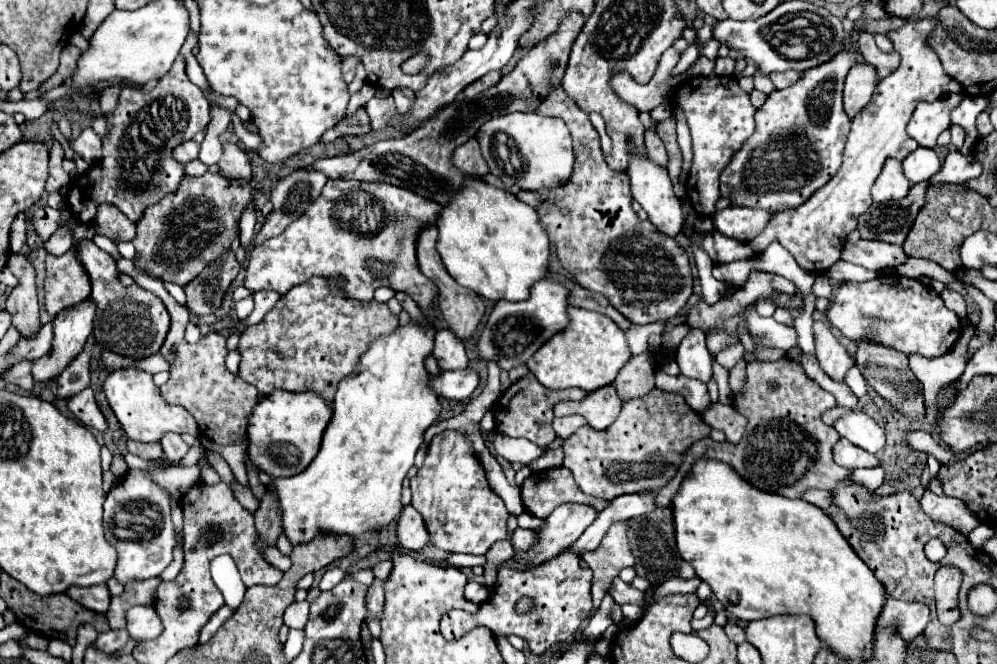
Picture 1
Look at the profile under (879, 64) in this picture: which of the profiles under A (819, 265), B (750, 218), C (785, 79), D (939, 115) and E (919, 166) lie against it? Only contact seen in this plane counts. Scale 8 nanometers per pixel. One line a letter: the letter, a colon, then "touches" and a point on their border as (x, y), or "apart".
A: touches (897, 67)
B: apart
C: apart
D: apart
E: apart

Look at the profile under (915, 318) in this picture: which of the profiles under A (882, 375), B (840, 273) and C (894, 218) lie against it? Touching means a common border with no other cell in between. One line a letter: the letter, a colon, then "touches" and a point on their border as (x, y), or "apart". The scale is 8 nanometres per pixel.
A: touches (885, 346)
B: touches (859, 281)
C: apart

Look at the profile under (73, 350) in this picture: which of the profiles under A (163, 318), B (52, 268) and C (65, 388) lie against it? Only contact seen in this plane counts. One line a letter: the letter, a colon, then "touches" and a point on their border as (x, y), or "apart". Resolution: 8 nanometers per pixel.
A: touches (93, 315)
B: touches (71, 306)
C: touches (75, 357)

